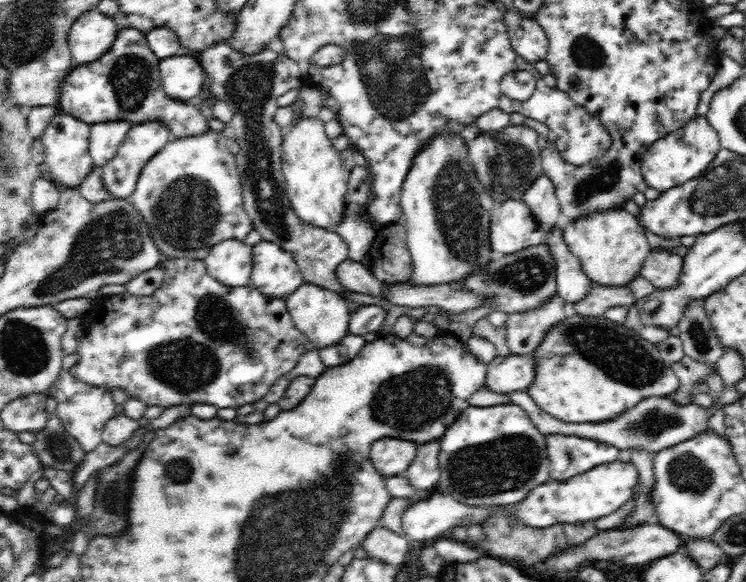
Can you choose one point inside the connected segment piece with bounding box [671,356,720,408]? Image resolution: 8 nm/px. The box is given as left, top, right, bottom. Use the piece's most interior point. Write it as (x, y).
(691, 374)

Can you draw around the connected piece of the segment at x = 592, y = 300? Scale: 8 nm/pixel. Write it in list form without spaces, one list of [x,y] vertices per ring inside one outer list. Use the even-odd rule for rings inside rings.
[[[596,284],[590,286],[586,296],[574,302],[574,312],[582,317],[602,317],[612,306],[631,307],[636,302],[631,288],[606,287]]]

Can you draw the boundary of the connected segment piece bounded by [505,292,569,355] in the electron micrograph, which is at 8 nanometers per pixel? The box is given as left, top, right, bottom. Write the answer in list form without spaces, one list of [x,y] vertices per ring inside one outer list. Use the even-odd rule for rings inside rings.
[[[556,292],[534,308],[508,314],[505,339],[510,352],[530,355],[536,351],[548,330],[569,317],[564,312],[565,303]]]

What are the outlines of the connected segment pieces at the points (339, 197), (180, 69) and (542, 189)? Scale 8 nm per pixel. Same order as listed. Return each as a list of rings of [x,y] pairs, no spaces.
[[[310,117],[291,124],[284,132],[282,170],[285,189],[296,216],[306,225],[317,229],[336,226],[345,217],[349,173],[333,147],[330,137],[324,132],[324,123],[318,117]]]
[[[193,54],[164,58],[159,71],[161,89],[176,101],[189,101],[198,96],[207,81],[203,66]]]
[[[543,172],[526,189],[522,200],[530,207],[537,221],[546,228],[550,229],[554,224],[562,222],[556,187]]]

